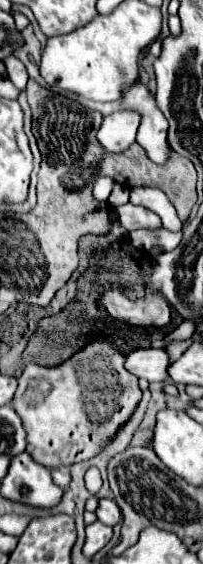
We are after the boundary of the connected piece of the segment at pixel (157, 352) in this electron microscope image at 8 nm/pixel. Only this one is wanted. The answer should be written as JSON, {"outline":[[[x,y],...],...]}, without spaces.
{"outline":[[[136,349],[126,359],[126,369],[136,377],[152,381],[168,381],[170,357],[164,349]]]}

